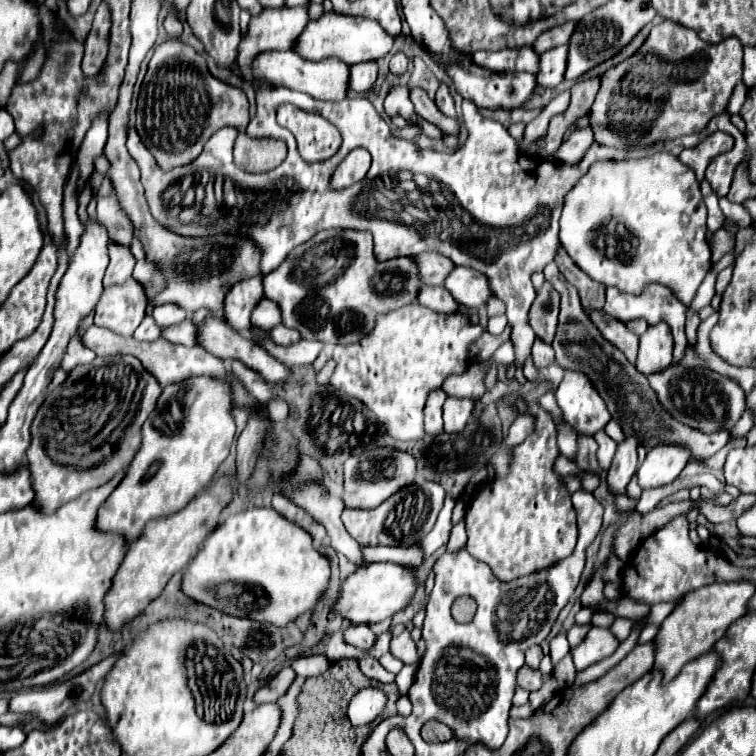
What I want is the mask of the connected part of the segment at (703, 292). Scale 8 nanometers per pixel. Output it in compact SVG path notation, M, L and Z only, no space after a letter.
M708 272L708 276L706 276L704 282L702 282L702 286L698 288L696 298L694 298L692 304L690 304L690 310L700 312L706 304L710 304L712 296L714 296L714 282L716 282L716 274L714 274L714 272Z

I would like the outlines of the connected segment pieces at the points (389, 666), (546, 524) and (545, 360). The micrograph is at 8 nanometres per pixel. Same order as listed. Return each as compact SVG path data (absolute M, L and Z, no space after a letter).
M386 654L386 656L382 656L380 658L380 664L386 668L386 670L390 670L392 674L398 674L400 670L402 670L402 660L398 660L398 658L394 658L392 654Z
M540 384L534 392L524 394L530 412L536 416L536 430L516 446L510 474L494 478L480 490L480 506L470 503L466 508L466 549L474 558L486 562L500 580L514 580L552 566L576 546L576 512L562 478L552 470L560 454L554 420L538 406L538 398L548 388L548 384Z
M536 338L534 346L532 346L532 360L534 360L534 364L538 368L554 364L554 348L552 348L552 344Z

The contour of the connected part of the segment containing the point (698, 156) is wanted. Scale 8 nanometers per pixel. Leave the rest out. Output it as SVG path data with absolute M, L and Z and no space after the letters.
M716 132L716 134L706 136L698 146L694 146L694 148L690 148L690 150L684 150L678 158L680 158L686 166L690 166L690 168L696 172L696 180L702 182L702 180L704 180L704 170L706 170L708 162L710 162L716 154L730 150L732 144L734 144L734 140L732 140L728 134Z

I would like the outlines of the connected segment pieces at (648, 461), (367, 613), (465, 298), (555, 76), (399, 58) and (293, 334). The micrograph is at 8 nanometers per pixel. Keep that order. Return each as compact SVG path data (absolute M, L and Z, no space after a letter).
M658 444L650 448L636 472L640 488L652 490L672 484L688 460L690 460L690 452L676 444Z
M394 562L366 564L366 566L360 566L354 574L350 574L346 578L334 610L340 616L352 620L354 624L380 622L380 620L392 618L396 612L404 610L412 602L418 586L420 586L420 580L416 576L416 570L410 566L402 566L402 564L394 564Z
M466 266L454 268L446 278L444 286L458 300L458 304L466 308L482 308L492 298L490 282L486 274L474 268L466 268Z
M556 46L554 50L540 54L540 72L536 76L538 84L546 88L556 88L560 82L564 82L566 64L568 64L568 46Z
M398 52L398 54L394 54L394 56L390 58L390 70L392 70L394 74L404 74L406 68L408 68L408 58L406 58L404 52Z
M282 324L276 326L276 328L272 328L268 334L274 338L274 342L280 342L282 346L290 346L290 344L302 340L302 336L298 334L298 330L290 330L290 328L282 326Z

